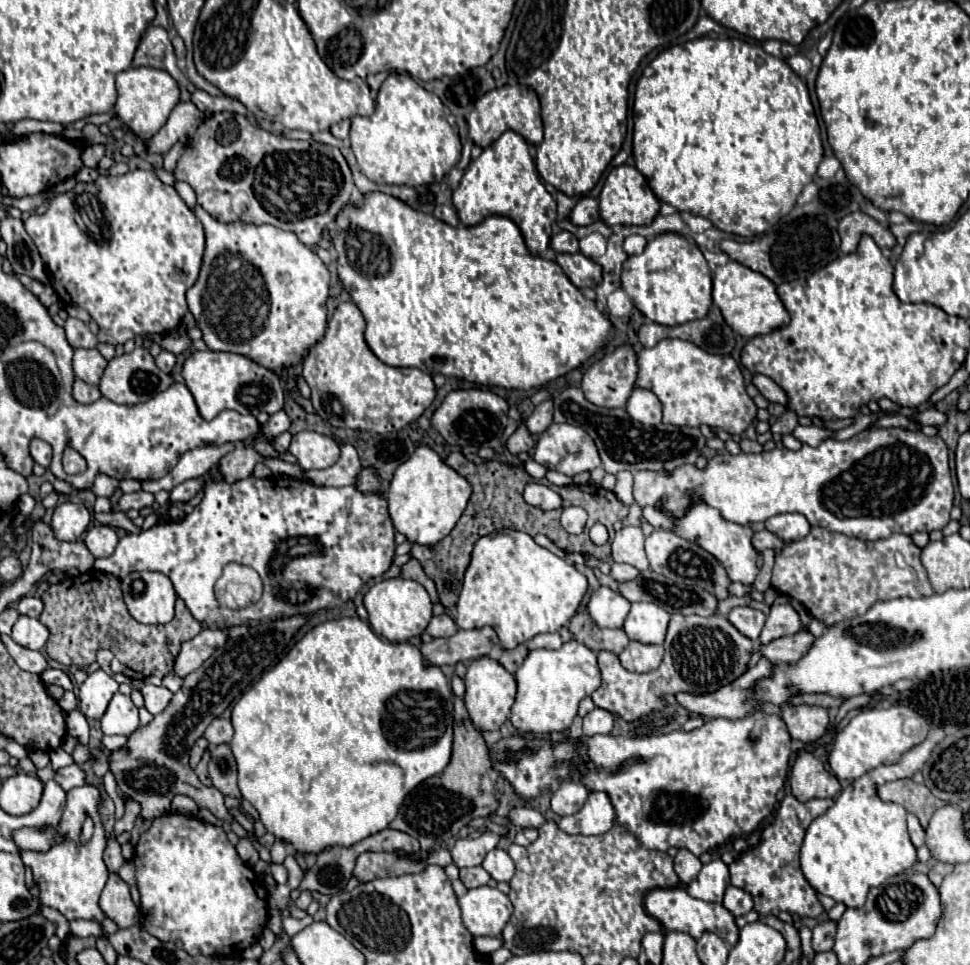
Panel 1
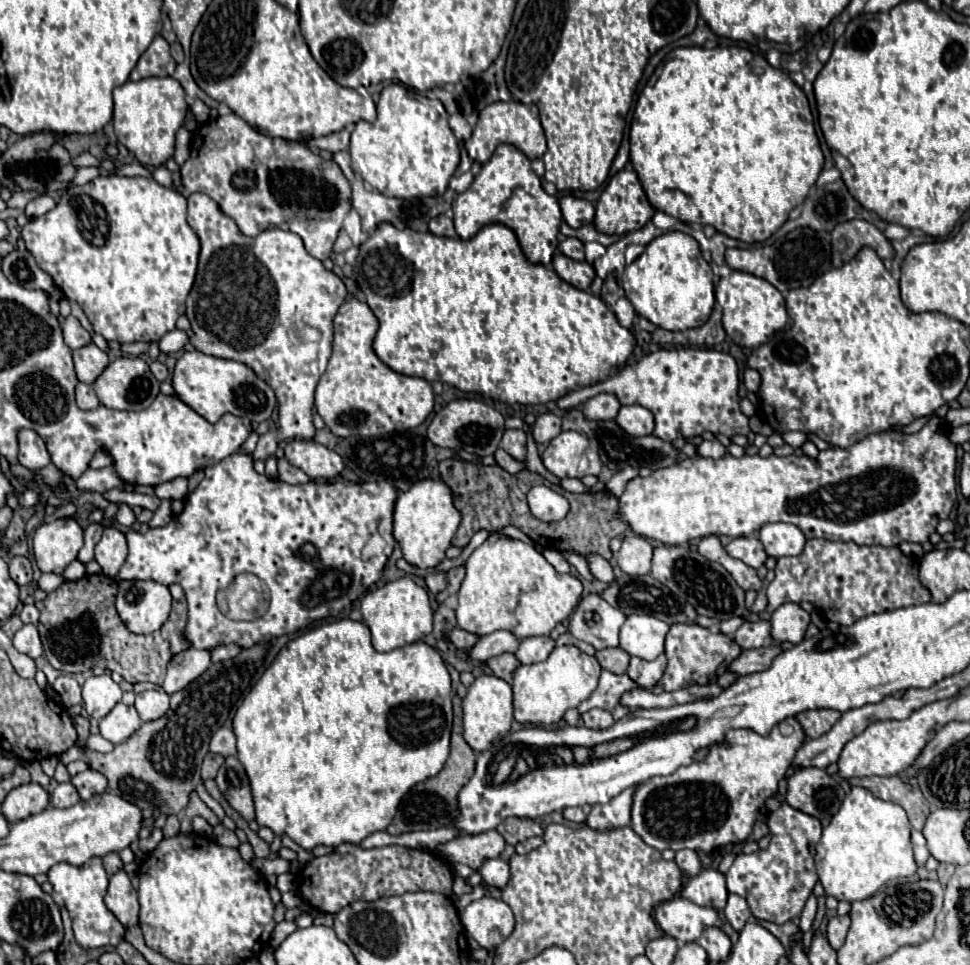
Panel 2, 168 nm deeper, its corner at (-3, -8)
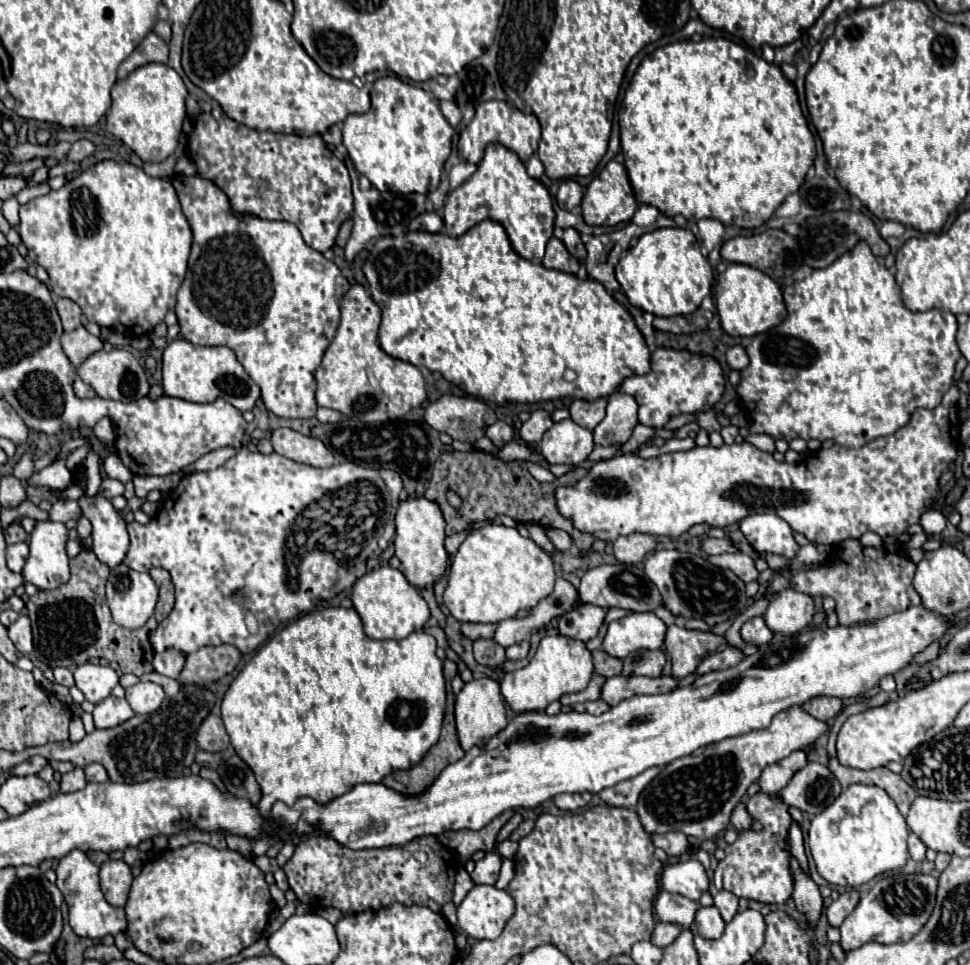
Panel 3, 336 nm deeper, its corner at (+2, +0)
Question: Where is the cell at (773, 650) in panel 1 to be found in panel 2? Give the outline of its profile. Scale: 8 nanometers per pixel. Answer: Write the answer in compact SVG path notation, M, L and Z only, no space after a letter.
M772 644L766 648L756 648L756 650L742 650L742 654L734 662L730 662L728 672L744 676L744 674L752 674L758 670L766 670L770 666L772 658L778 656L780 652L782 650L778 644Z

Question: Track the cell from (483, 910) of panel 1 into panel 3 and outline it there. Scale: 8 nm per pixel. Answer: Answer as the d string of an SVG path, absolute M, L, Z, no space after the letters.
M475 886L459 904L459 926L475 940L497 938L515 914L515 902L495 886Z

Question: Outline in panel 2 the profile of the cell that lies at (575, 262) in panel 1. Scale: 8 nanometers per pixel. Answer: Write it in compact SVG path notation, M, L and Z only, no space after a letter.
M556 254L552 258L552 266L554 266L554 272L566 280L568 284L580 288L580 290L588 290L596 272L594 268L588 264L588 262L576 262L572 258L566 258L564 254Z

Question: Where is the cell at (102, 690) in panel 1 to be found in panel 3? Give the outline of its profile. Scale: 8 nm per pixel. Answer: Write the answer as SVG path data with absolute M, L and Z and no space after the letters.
M81 664L75 670L75 686L85 694L85 698L91 704L99 704L105 700L111 690L119 684L119 676L109 666L97 666L97 664Z

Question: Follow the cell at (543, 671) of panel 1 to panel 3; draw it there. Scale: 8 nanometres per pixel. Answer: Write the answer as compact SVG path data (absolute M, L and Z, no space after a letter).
M561 634L545 636L527 666L505 674L501 682L501 694L509 704L509 708L517 714L545 710L553 700L559 700L561 696L585 690L591 676L593 676L591 652L585 648L581 640L573 640Z

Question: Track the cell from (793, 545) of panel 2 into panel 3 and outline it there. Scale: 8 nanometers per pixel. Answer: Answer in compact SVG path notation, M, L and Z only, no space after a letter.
M753 514L745 522L739 522L739 528L759 552L773 552L785 558L793 558L799 552L791 526L783 518L777 518L777 514Z

